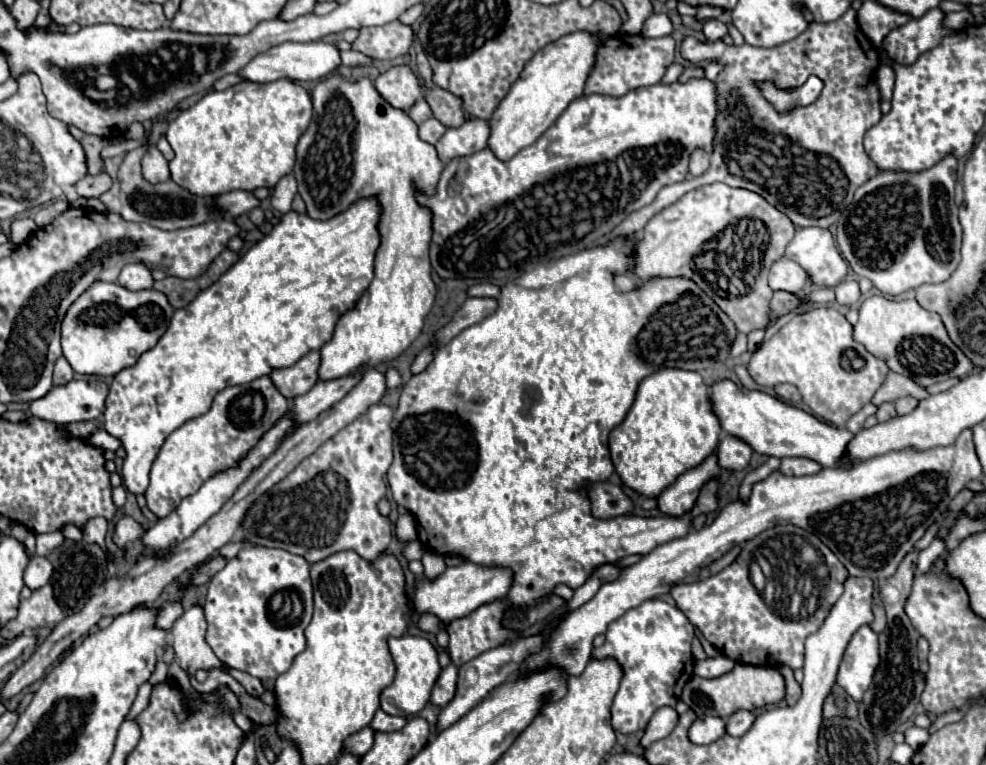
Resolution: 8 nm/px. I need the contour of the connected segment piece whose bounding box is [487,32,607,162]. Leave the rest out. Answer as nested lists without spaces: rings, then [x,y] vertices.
[[[575,32],[547,44],[527,62],[517,82],[511,86],[493,116],[487,120],[491,130],[491,136],[487,138],[487,148],[491,148],[491,152],[499,160],[507,162],[521,148],[531,146],[555,122],[555,118],[559,118],[569,102],[583,94],[583,84],[587,80],[587,74],[591,72],[591,66],[595,64],[595,50],[605,40],[607,36]]]

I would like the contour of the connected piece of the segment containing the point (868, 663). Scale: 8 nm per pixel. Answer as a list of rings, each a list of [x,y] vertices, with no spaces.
[[[861,626],[853,634],[843,654],[839,674],[837,674],[837,684],[845,688],[845,692],[853,700],[859,702],[859,698],[865,694],[867,686],[871,684],[877,664],[879,664],[877,634],[869,626]]]

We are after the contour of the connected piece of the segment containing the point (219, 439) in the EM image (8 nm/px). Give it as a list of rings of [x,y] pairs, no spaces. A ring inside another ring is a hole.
[[[261,376],[243,386],[229,386],[221,390],[207,414],[185,422],[165,438],[149,474],[149,508],[159,514],[159,518],[165,518],[179,506],[185,496],[195,494],[199,486],[215,472],[235,466],[237,460],[243,458],[243,454],[247,454],[247,450],[263,436],[263,432],[287,412],[287,408],[287,398],[283,398],[279,390],[275,390],[269,376]],[[243,394],[245,408],[239,400]]]

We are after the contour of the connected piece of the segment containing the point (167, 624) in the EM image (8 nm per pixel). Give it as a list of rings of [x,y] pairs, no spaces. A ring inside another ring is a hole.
[[[171,602],[171,604],[163,604],[159,618],[157,618],[157,626],[163,630],[169,630],[173,626],[173,622],[183,614],[183,606],[179,602]]]

